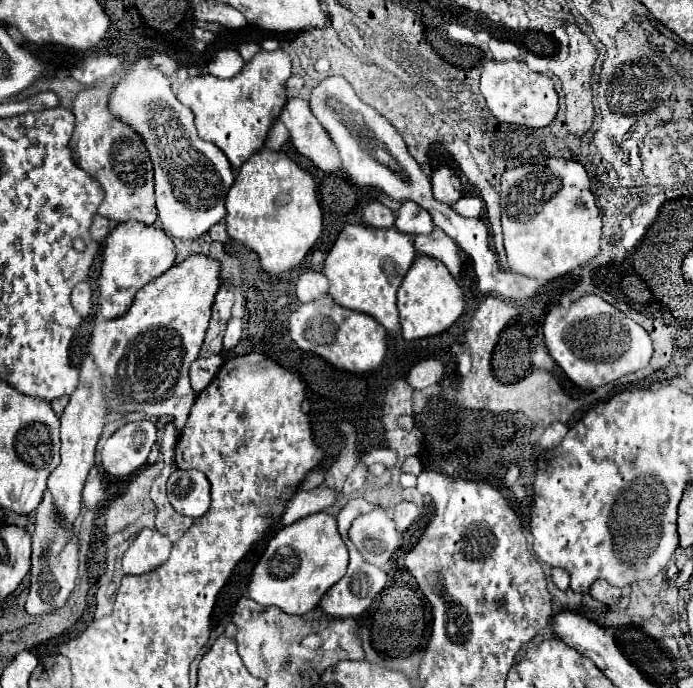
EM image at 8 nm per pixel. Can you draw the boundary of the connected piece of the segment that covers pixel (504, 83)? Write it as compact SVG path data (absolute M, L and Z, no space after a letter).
M488 61L482 67L480 77L480 93L490 105L490 111L498 121L518 123L526 127L546 127L554 119L558 111L558 95L550 95L548 91L550 77L534 73L522 61Z

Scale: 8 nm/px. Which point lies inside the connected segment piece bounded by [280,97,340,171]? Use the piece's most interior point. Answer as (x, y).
(311, 139)

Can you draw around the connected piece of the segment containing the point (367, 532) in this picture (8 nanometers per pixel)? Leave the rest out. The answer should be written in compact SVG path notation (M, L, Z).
M376 507L374 511L354 519L350 527L350 539L366 557L366 561L374 563L376 567L382 567L400 543L396 525L382 507Z

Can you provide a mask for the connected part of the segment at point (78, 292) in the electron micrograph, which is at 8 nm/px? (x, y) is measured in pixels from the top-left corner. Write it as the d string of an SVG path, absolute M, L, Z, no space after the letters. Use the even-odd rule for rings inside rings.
M86 281L78 283L72 291L72 307L82 315L86 317L88 311L90 311L90 301L92 301L92 291L90 291L90 285Z

